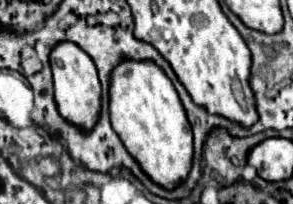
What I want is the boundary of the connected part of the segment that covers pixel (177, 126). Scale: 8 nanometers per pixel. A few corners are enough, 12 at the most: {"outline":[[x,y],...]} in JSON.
{"outline":[[152,60],[110,74],[110,122],[164,188],[192,166],[192,128]]}

